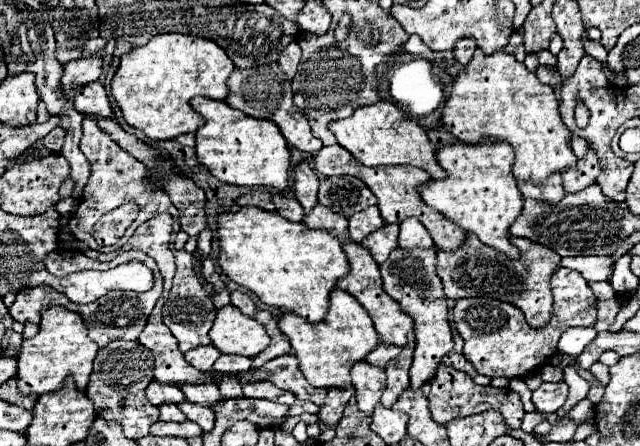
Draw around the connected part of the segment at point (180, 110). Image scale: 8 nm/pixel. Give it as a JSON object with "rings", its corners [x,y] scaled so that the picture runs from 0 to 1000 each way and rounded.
{"rings":[[[245,76],[227,103],[189,126],[186,157],[173,184],[173,211],[192,247],[195,274],[239,314],[267,314],[280,300],[308,296],[320,269],[298,242],[298,220],[320,215],[352,224],[355,179],[367,143],[352,112],[330,90],[295,76]]]}

